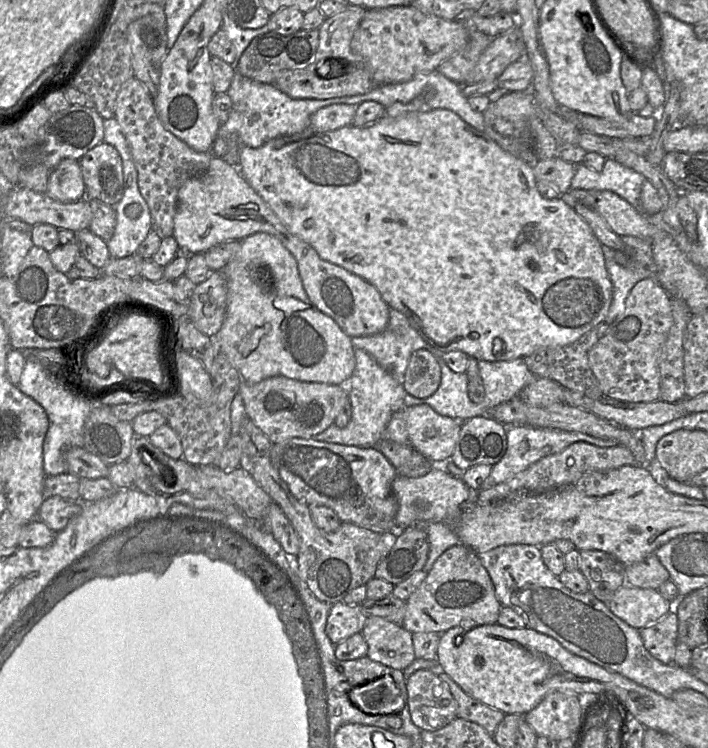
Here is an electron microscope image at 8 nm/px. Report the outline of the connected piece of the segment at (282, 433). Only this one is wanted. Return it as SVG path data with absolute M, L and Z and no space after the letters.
M274 376L257 384L242 380L241 395L247 417L274 443L292 438L309 439L326 430L346 403L346 386L302 382L284 376Z

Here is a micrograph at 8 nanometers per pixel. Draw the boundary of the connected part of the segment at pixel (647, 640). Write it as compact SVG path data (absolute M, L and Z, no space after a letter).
M669 612L653 625L639 629L646 650L662 664L672 664L678 636L678 619Z

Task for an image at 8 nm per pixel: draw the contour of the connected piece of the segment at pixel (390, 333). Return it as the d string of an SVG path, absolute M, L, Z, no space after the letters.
M390 308L387 328L375 335L351 337L355 349L368 353L385 371L402 381L412 353L425 349L435 355L444 353L431 346L411 325L408 318Z

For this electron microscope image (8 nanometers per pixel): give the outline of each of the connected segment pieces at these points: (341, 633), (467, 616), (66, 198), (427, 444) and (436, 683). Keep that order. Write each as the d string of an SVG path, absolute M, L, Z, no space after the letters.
M338 601L329 612L325 632L334 644L338 644L362 632L367 619L361 604L348 605Z
M458 543L440 555L420 586L406 600L402 626L411 633L441 634L456 626L470 629L497 623L501 607L492 579L478 554Z
M65 158L51 170L46 194L62 203L86 198L86 187L78 160Z
M426 404L405 407L405 421L409 444L427 459L432 462L439 462L452 455L462 422L441 415Z
M418 670L407 679L408 706L413 723L421 731L437 731L457 718L457 703L449 686L435 671Z

